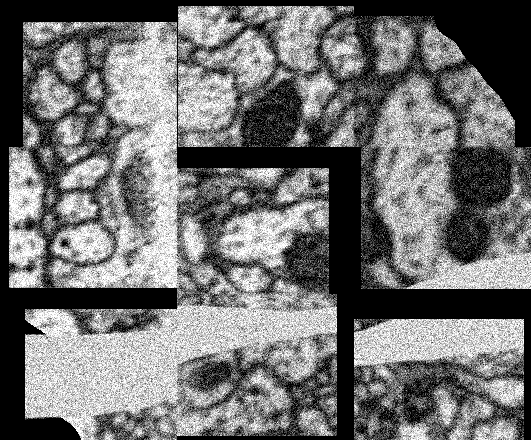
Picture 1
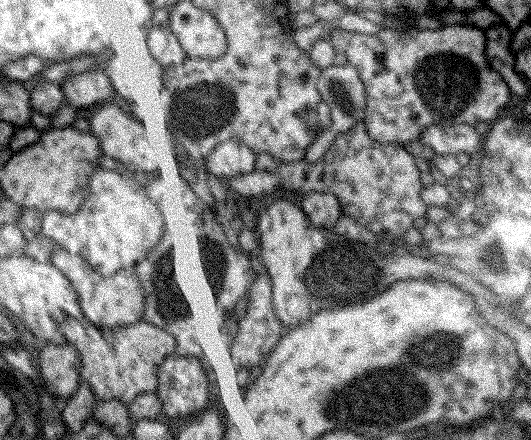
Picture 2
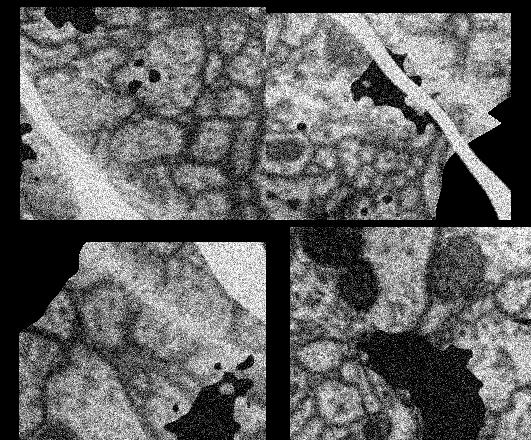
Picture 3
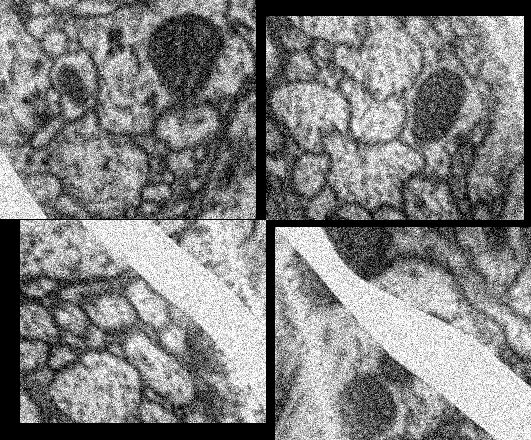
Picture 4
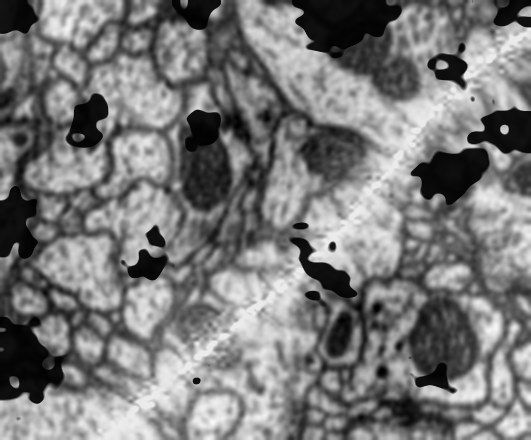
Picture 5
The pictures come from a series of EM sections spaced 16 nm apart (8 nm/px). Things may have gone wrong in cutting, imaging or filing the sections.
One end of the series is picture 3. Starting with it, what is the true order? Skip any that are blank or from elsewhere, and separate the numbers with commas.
3, 5, 1, 2, 4

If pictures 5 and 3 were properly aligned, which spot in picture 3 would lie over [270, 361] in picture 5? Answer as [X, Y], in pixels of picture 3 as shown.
[339, 92]

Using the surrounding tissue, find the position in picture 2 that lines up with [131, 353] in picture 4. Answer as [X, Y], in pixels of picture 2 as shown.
[96, 126]

